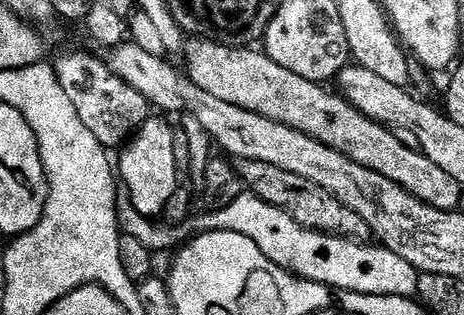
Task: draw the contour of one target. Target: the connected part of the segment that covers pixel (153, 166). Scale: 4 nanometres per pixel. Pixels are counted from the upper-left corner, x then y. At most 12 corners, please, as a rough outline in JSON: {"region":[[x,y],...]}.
{"region":[[151,115],[116,169],[136,209],[157,218],[180,187],[175,126]]}

